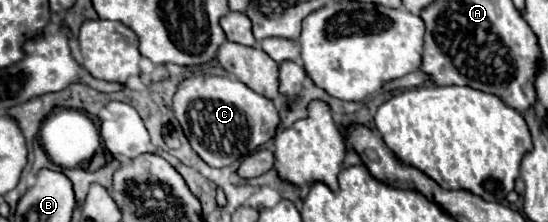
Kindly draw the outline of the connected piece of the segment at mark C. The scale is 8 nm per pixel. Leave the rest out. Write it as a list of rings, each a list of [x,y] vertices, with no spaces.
[[[188,76],[180,80],[172,110],[192,150],[212,168],[230,166],[266,144],[280,122],[270,98],[254,92],[234,76]]]

